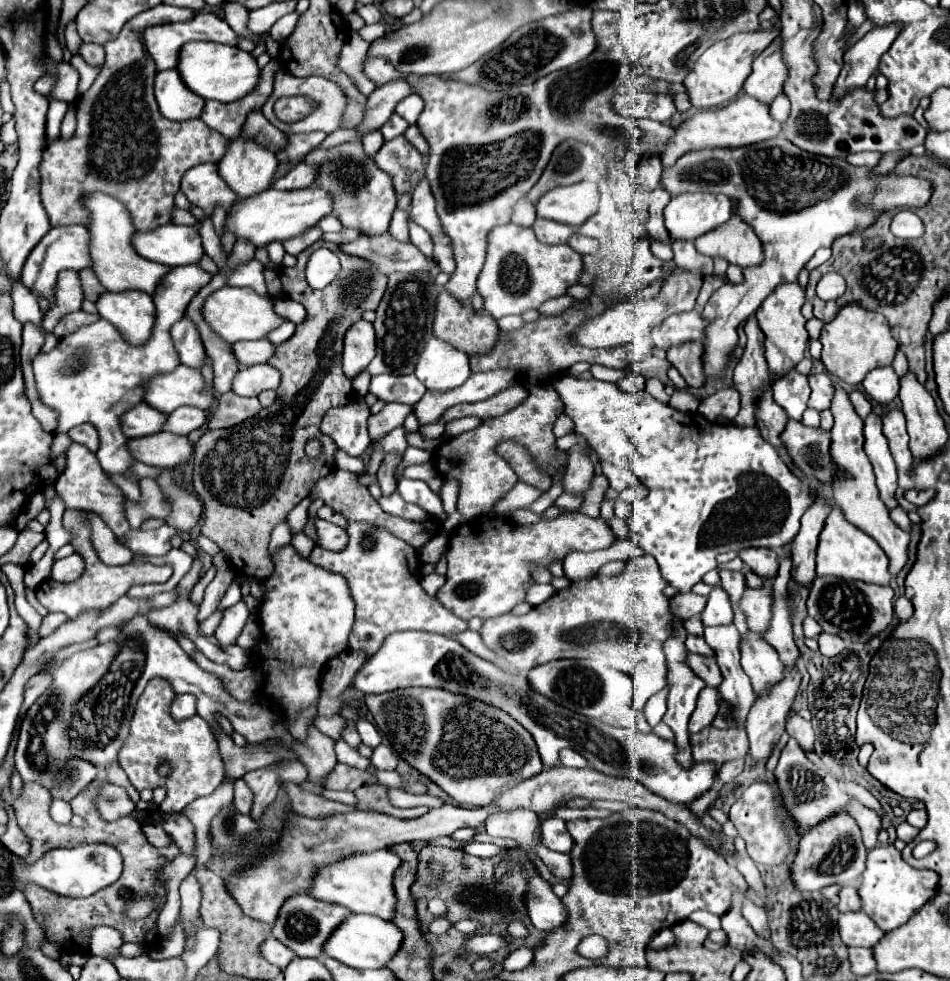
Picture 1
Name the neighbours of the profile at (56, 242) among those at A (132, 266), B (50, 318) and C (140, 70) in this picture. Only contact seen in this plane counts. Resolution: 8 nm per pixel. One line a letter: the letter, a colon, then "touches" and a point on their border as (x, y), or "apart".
A: touches (88, 245)
B: touches (56, 281)
C: touches (68, 225)

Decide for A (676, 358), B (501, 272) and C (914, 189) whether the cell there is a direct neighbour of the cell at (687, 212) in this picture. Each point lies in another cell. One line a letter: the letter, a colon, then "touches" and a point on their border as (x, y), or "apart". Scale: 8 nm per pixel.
A: apart
B: apart
C: touches (709, 192)

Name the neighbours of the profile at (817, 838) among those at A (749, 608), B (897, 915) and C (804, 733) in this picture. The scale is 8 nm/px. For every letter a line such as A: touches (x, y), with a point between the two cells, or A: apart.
A: apart
B: touches (864, 868)
C: apart

